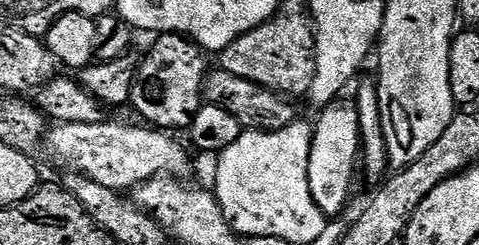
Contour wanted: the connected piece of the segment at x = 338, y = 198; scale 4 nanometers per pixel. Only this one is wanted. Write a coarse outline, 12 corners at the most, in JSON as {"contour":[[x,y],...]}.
{"contour":[[335,100],[313,127],[310,186],[338,216],[360,158],[358,108]]}

